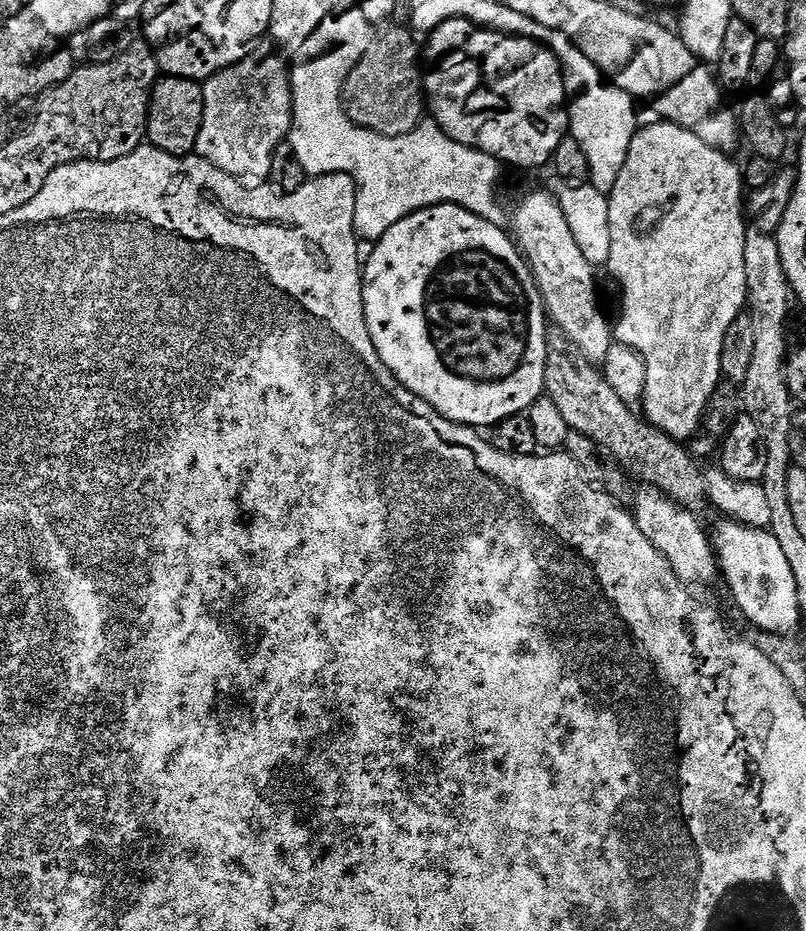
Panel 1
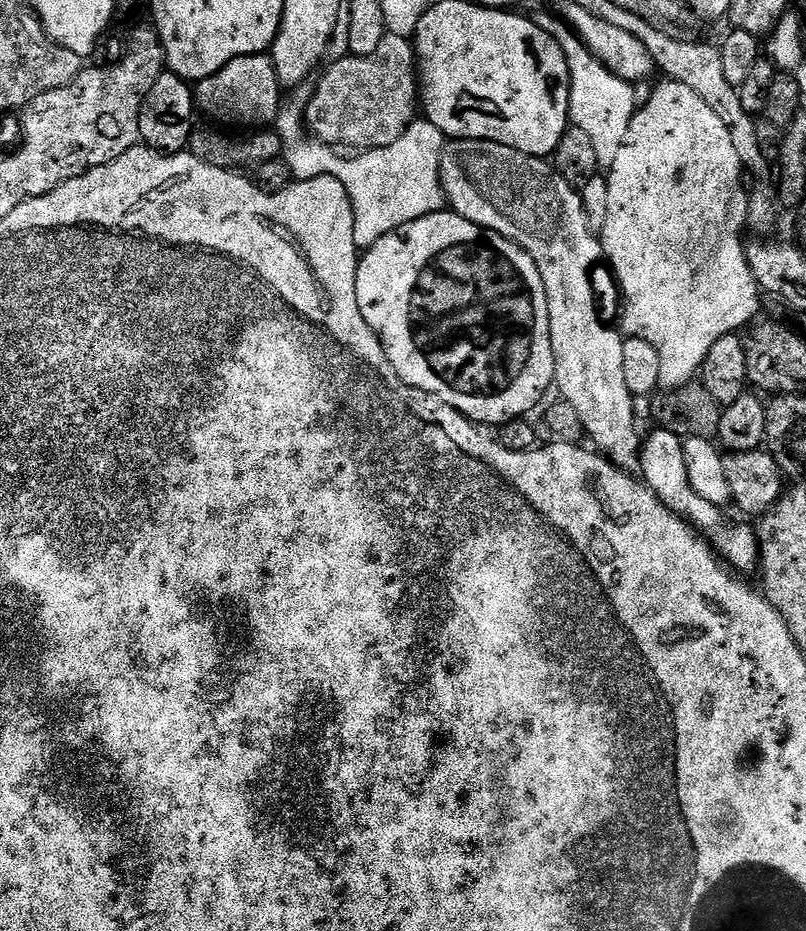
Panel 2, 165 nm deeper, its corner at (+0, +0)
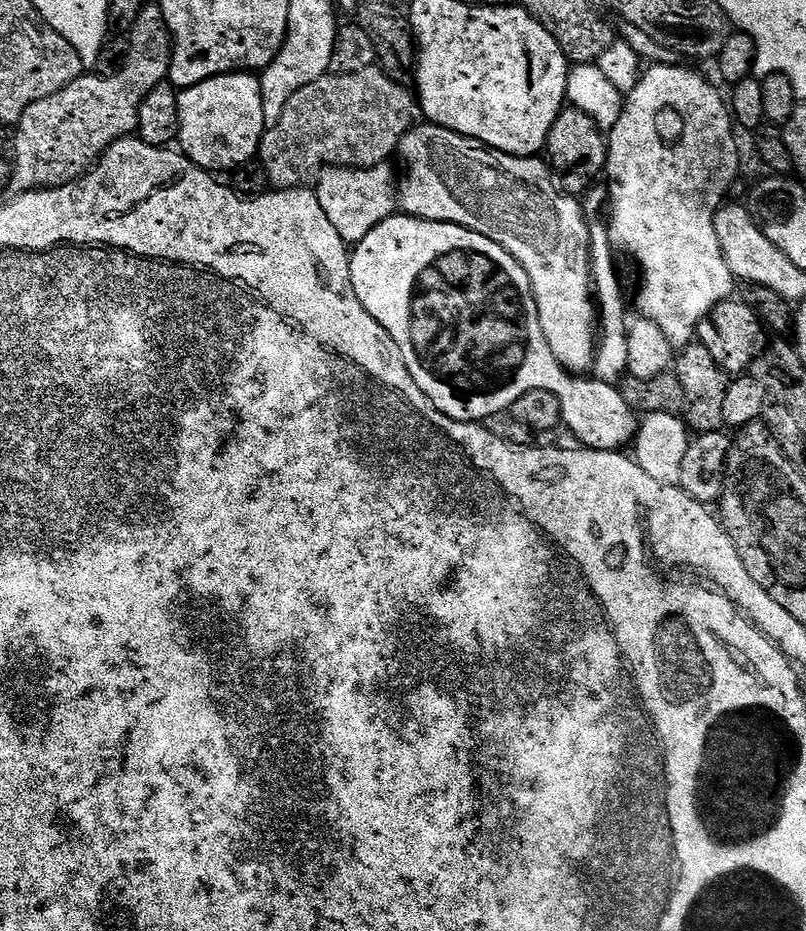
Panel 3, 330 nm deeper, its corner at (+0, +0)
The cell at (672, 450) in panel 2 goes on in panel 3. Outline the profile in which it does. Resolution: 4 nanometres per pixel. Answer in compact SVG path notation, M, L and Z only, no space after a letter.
M573 378L572 392L559 392L560 415L565 425L572 427L576 436L588 432L587 447L603 452L619 452L627 449L635 441L638 431L638 416L622 398L619 387L602 382L599 378Z

